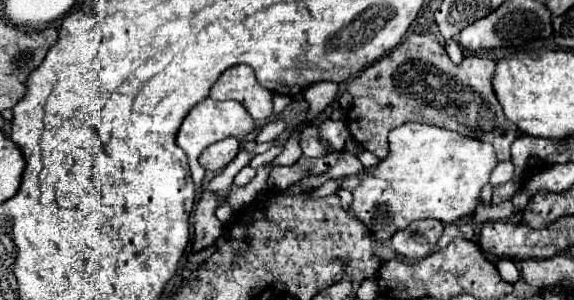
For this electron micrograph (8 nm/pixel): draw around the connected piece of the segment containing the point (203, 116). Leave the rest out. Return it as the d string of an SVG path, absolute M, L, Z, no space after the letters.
M212 98L202 100L200 104L196 104L188 116L184 118L180 130L178 130L178 146L186 152L188 156L188 166L190 166L191 176L194 182L195 190L202 186L205 175L205 169L198 162L198 156L204 152L204 148L208 148L210 144L224 140L224 138L238 138L240 142L256 128L254 118L250 118L250 114L246 112L246 108L234 100L224 100L224 102L216 102Z

